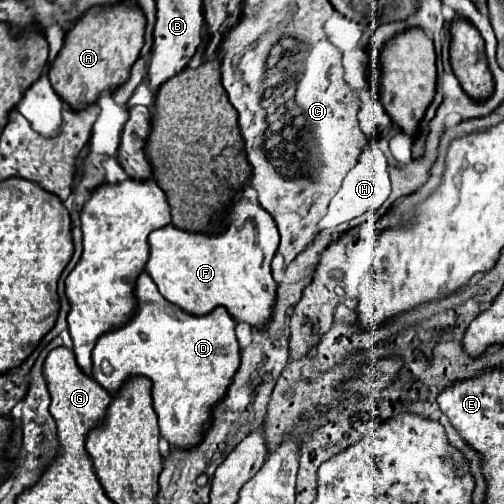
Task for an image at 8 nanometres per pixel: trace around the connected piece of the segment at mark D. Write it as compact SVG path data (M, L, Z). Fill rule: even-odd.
M142 272L138 276L134 296L136 308L128 322L122 324L118 330L104 332L98 338L92 352L92 376L110 394L114 394L128 376L148 376L152 380L154 410L160 420L162 436L170 442L170 446L194 446L194 442L198 442L198 430L202 430L206 418L210 418L210 406L214 406L214 402L222 398L226 386L230 384L230 378L234 376L234 370L238 368L240 346L234 334L234 318L228 314L224 306L216 306L212 312L204 316L184 312L158 292L148 272ZM104 362L110 364L110 372L104 372Z

